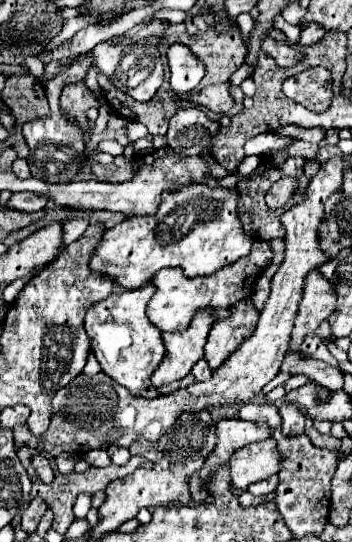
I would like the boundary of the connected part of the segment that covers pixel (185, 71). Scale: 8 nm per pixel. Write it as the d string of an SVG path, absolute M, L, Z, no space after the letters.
M171 45L167 51L169 67L171 67L171 91L175 93L187 93L193 86L197 86L205 75L203 63L185 47L185 45Z

